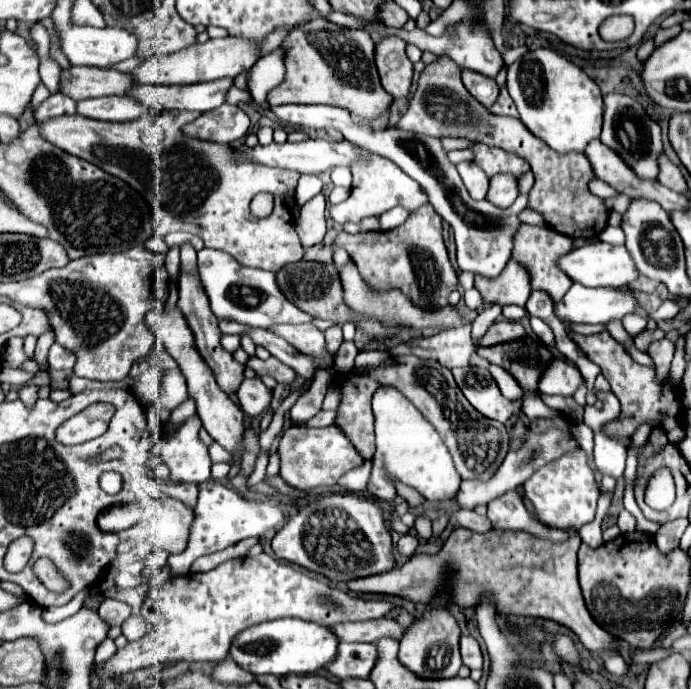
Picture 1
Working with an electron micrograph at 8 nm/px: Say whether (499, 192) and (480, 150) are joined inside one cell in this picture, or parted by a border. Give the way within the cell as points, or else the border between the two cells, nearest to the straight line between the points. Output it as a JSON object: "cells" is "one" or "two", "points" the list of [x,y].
{"cells":"two","points":[[489,179],[492,179],[496,174],[501,173],[511,174],[512,176],[514,176],[514,178],[517,179]]}

